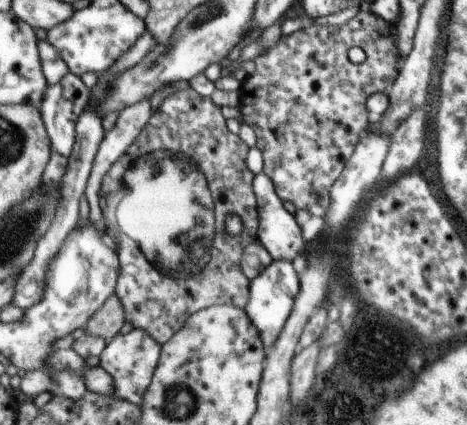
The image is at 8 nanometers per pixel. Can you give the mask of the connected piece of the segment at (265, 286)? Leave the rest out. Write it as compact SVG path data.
M273 260L269 267L250 280L250 300L244 310L247 311L248 318L259 331L259 337L264 341L264 346L275 344L276 340L282 336L300 292L298 276L296 276L294 266L290 264L290 261Z

